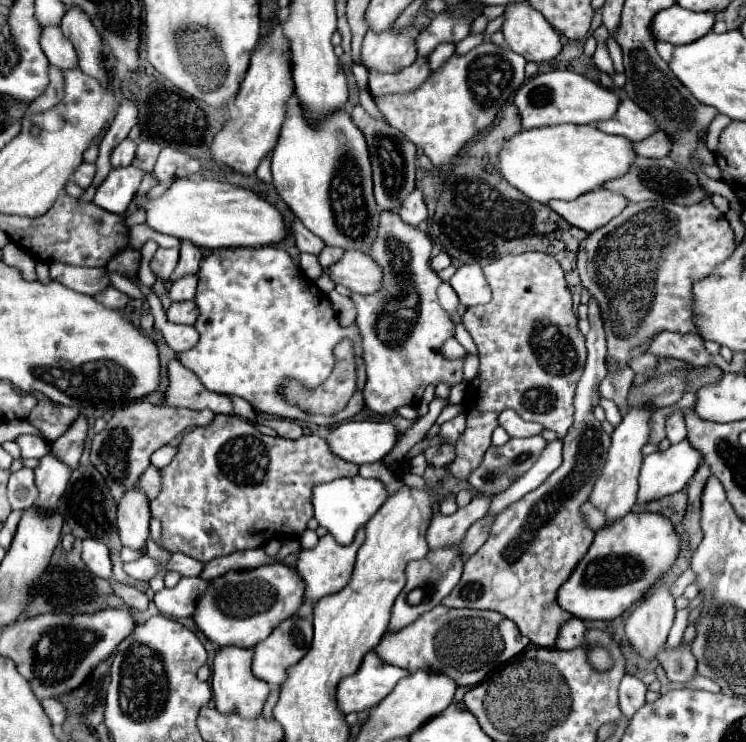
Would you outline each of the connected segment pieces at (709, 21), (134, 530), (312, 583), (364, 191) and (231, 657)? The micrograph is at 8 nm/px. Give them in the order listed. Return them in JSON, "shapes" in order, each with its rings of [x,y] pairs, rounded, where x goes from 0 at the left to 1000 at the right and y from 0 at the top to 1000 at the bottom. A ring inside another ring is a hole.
{"shapes":[[[[912,7],[885,15],[877,26],[877,50],[901,61],[920,61],[952,44],[960,31],[960,18],[914,18]]],[[[185,656],[172,659],[158,678],[161,729],[177,740],[193,737],[201,721],[198,702],[201,702],[201,673]]],[[[483,713],[469,735],[453,735],[445,721],[429,724],[426,735],[418,740],[402,740],[399,753],[394,759],[394,767],[405,778],[410,794],[408,794],[408,807],[426,810],[432,802],[442,802],[448,796],[456,796],[464,788],[464,780],[469,780],[469,770],[475,767],[475,748],[480,745],[480,737],[485,735],[488,726],[488,713]]],[[[394,128],[386,139],[383,166],[378,168],[367,201],[365,239],[373,263],[408,306],[426,317],[437,330],[461,338],[477,336],[485,341],[501,330],[507,319],[509,282],[501,271],[493,201],[485,179],[475,171],[464,150],[437,158],[424,174],[418,174]]],[[[300,872],[292,877],[287,896],[284,896],[284,934],[290,956],[300,964],[322,964],[327,969],[343,969],[351,964],[351,953],[362,937],[362,923],[351,920],[351,915],[340,912],[335,902],[338,875],[319,875],[319,872]]]]}

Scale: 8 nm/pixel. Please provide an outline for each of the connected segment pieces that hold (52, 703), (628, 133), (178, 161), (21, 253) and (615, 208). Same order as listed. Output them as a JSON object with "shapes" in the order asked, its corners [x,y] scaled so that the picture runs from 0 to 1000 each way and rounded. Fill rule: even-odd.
{"shapes":[[[[59,942],[56,953],[72,977],[83,977],[88,972],[88,953],[78,942]]],[[[842,131],[831,133],[831,142],[823,158],[812,163],[799,163],[796,171],[810,179],[834,182],[845,190],[861,190],[869,182],[882,177],[882,171],[877,171],[877,160],[871,160],[871,155],[861,150],[853,139],[847,139],[847,133]]],[[[220,198],[212,217],[209,217],[209,225],[206,225],[206,236],[214,241],[214,244],[233,244],[239,239],[249,239],[249,236],[257,236],[268,228],[268,217],[247,204],[239,204],[239,201],[231,201],[231,198]]],[[[11,327],[3,338],[5,338],[3,352],[5,352],[8,357],[24,360],[24,363],[29,365],[32,376],[38,376],[38,379],[40,379],[40,376],[48,376],[48,365],[46,365],[48,354],[46,354],[46,346],[43,346],[38,338],[32,338],[29,333],[24,333],[21,327]]],[[[812,255],[788,257],[767,271],[735,271],[740,284],[786,314],[794,314],[799,306],[807,306],[807,301],[815,301],[820,292],[834,287],[839,276],[842,271],[834,263]]]]}

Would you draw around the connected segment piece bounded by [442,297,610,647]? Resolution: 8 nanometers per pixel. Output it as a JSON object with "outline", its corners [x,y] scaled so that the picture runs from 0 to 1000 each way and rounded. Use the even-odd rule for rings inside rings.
{"outline":[[[796,400],[788,406],[788,433],[788,484],[769,532],[769,573],[753,592],[753,627],[721,659],[705,664],[697,675],[681,681],[665,694],[654,729],[646,735],[646,740],[625,753],[619,780],[606,799],[592,807],[592,815],[598,818],[657,821],[678,829],[718,872],[740,872],[748,861],[751,845],[767,832],[748,818],[745,796],[761,780],[764,770],[772,764],[775,753],[780,753],[796,726],[796,718],[786,708],[777,683],[788,675],[799,643],[807,637],[812,608],[818,602],[818,586],[807,581],[804,567],[796,562],[796,549],[804,538],[802,519],[812,508],[812,457],[804,416]]]}

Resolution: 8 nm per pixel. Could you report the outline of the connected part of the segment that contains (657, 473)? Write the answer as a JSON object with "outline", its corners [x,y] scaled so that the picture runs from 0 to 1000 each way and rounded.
{"outline":[[[922,592],[898,600],[893,608],[879,608],[863,616],[858,632],[855,675],[869,678],[874,673],[901,667],[922,654],[944,616],[930,605]]]}

